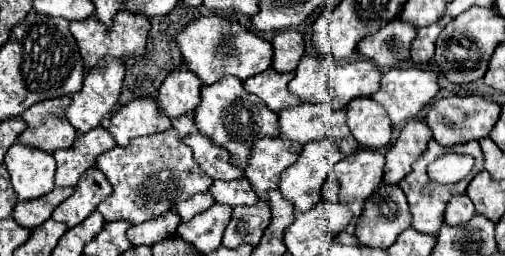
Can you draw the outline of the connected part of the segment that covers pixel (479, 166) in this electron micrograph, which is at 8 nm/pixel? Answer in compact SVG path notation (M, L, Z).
M472 140L472 142L466 142L466 144L458 144L458 146L456 146L456 152L474 156L474 160L476 160L476 166L474 166L474 170L470 172L470 178L472 178L472 176L476 176L478 172L482 172L482 170L484 170L484 156L482 156L482 148L480 148L480 144L478 144L476 140Z

